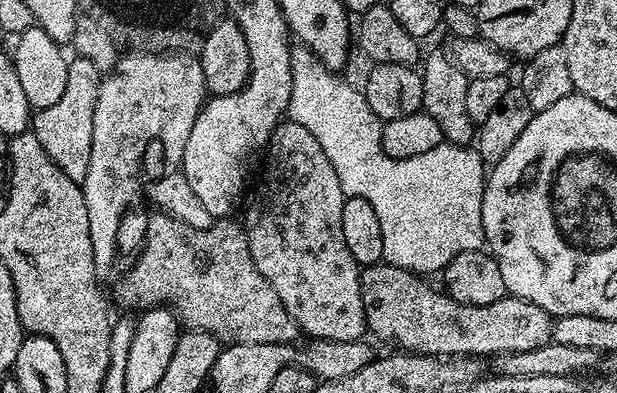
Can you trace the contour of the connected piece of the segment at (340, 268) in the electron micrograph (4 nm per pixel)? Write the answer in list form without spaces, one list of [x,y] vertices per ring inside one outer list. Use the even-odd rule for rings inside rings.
[[[289,121],[279,123],[276,130],[270,134],[270,141],[264,148],[265,155],[266,160],[262,163],[262,176],[259,177],[254,192],[252,192],[253,187],[249,192],[249,195],[251,194],[250,204],[246,207],[246,219],[244,218],[244,230],[248,249],[252,253],[252,261],[256,261],[256,269],[260,269],[264,281],[268,281],[268,285],[272,285],[272,289],[276,289],[276,297],[280,297],[282,308],[297,323],[299,332],[306,334],[307,331],[307,336],[310,339],[357,343],[367,334],[368,328],[364,313],[364,301],[360,293],[360,281],[362,280],[360,268],[358,262],[352,257],[352,253],[348,253],[348,244],[344,242],[342,218],[344,217],[344,201],[348,197],[340,189],[340,177],[336,177],[336,169],[332,169],[332,161],[328,161],[324,149],[320,149],[320,141],[316,141],[316,137],[312,137],[312,133],[308,133],[308,129],[304,129],[304,125],[296,125]]]

